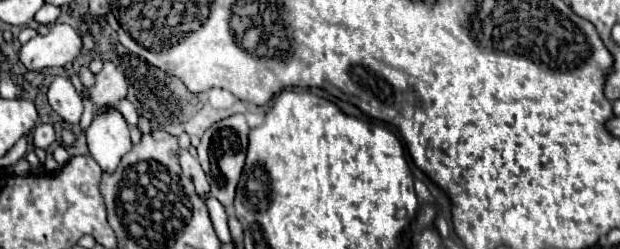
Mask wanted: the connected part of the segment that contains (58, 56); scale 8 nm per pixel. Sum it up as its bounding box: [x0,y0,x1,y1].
[19,23,81,71]

